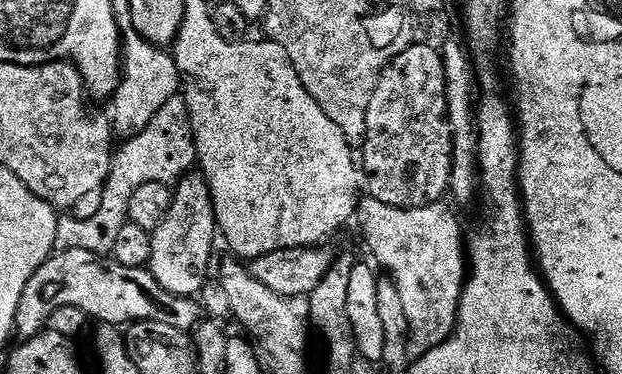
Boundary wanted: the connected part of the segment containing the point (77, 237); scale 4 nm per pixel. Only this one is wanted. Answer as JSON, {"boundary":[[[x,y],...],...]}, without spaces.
{"boundary":[[[178,96],[171,99],[160,110],[155,116],[155,120],[151,120],[151,124],[147,128],[143,128],[143,132],[139,132],[134,138],[120,143],[119,149],[113,156],[113,167],[109,173],[109,181],[105,183],[105,188],[99,195],[101,203],[98,204],[97,211],[90,218],[58,217],[57,246],[62,250],[86,250],[87,252],[95,252],[102,256],[112,255],[115,248],[115,239],[119,236],[119,232],[123,229],[123,224],[129,216],[131,196],[135,196],[135,192],[139,188],[143,188],[143,184],[151,184],[152,182],[176,184],[197,165],[197,142],[193,139],[191,116],[189,115],[189,109],[184,97]]]}

